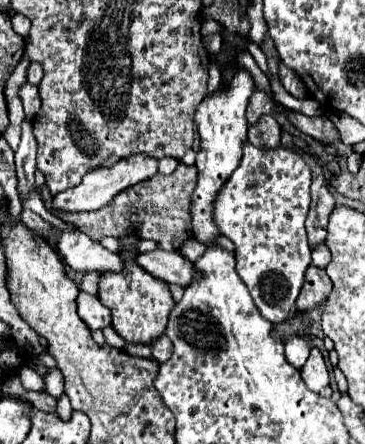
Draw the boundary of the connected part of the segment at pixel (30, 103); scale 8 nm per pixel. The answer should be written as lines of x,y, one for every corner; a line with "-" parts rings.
25,82
25,84
19,86
19,92
17,92
17,94
19,94
21,102
23,102
25,116
27,116
29,120
33,120
35,114
37,114
37,110
39,110
39,92
37,92
37,86

